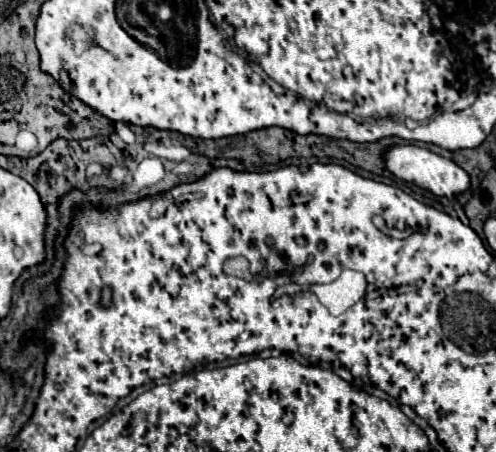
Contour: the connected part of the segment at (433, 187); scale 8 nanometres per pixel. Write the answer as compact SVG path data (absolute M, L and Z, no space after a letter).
M404 144L404 146L392 146L386 150L386 166L388 170L406 180L406 182L412 182L416 186L422 186L426 190L430 190L432 194L436 196L446 196L446 198L454 198L458 194L464 194L468 188L470 188L470 174L460 168L458 164L454 164L452 160L448 158L442 158L440 154L434 154L426 148L420 148L420 146L412 146L412 144Z

